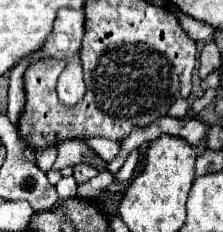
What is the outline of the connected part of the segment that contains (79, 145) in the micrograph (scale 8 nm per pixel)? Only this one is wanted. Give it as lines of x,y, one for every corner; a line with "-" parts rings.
67,139
67,141
61,141
59,143
59,157
57,157
57,163
53,165
55,171
59,171
61,167
67,167
67,165
79,165
81,159
81,151
89,149
81,139

